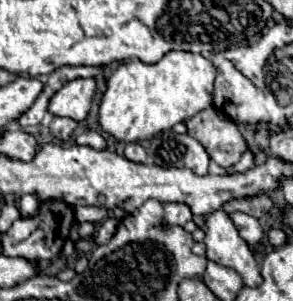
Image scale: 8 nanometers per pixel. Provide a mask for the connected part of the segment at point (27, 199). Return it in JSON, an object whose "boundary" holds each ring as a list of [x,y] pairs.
{"boundary":[[[24,194],[20,198],[20,214],[22,216],[34,216],[38,212],[38,206],[40,206],[38,200],[34,196],[30,196],[30,194]]]}

